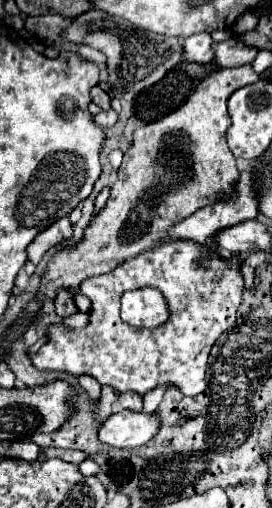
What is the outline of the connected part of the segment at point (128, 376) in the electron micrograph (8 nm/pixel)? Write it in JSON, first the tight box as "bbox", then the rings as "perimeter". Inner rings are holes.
{"bbox":[32,240,242,396],"perimeter":[[[176,240],[176,242],[164,242],[152,252],[142,252],[140,256],[126,260],[122,266],[114,268],[108,274],[86,278],[80,284],[82,292],[92,300],[90,310],[90,322],[82,330],[72,330],[66,326],[50,326],[50,340],[46,346],[38,350],[38,354],[32,358],[32,364],[38,370],[66,370],[76,376],[90,374],[100,384],[110,384],[116,392],[134,390],[138,394],[144,394],[158,384],[174,384],[178,386],[186,396],[198,396],[206,390],[206,364],[210,350],[214,342],[228,330],[236,326],[236,310],[242,302],[242,274],[236,266],[230,266],[228,258],[220,258],[218,254],[200,248],[198,244],[192,244],[188,240]],[[152,286],[164,292],[168,306],[170,306],[170,320],[164,326],[158,328],[134,328],[120,320],[120,296],[126,290],[136,290]]]}

